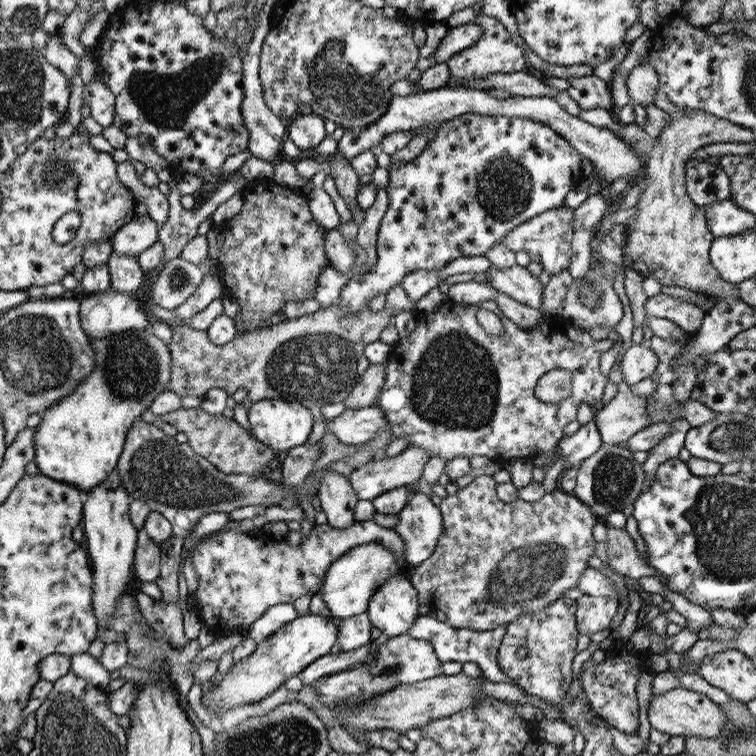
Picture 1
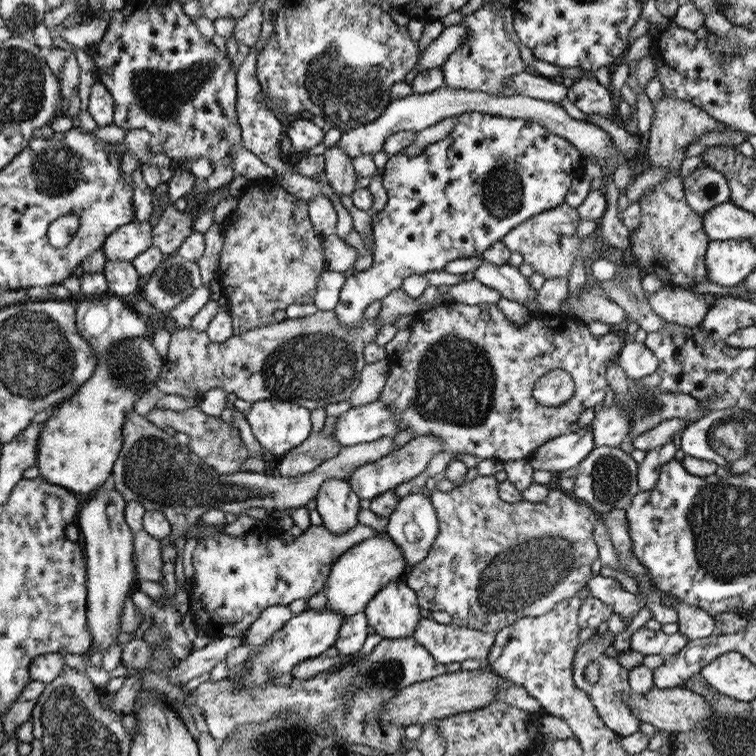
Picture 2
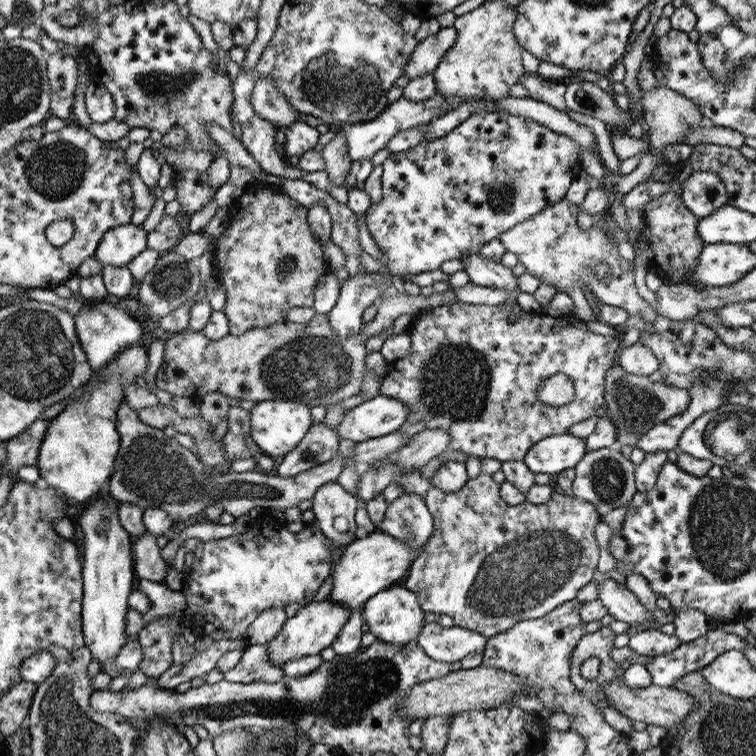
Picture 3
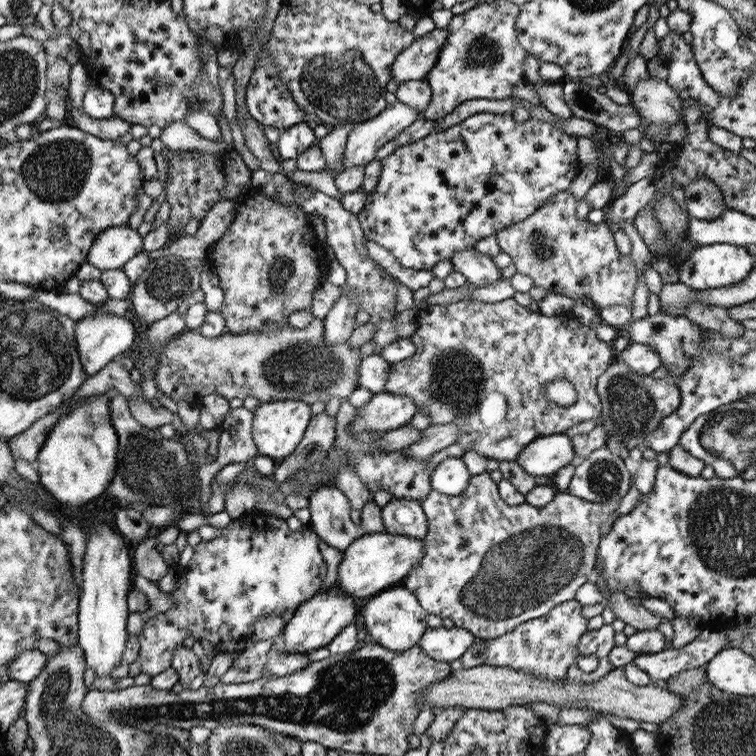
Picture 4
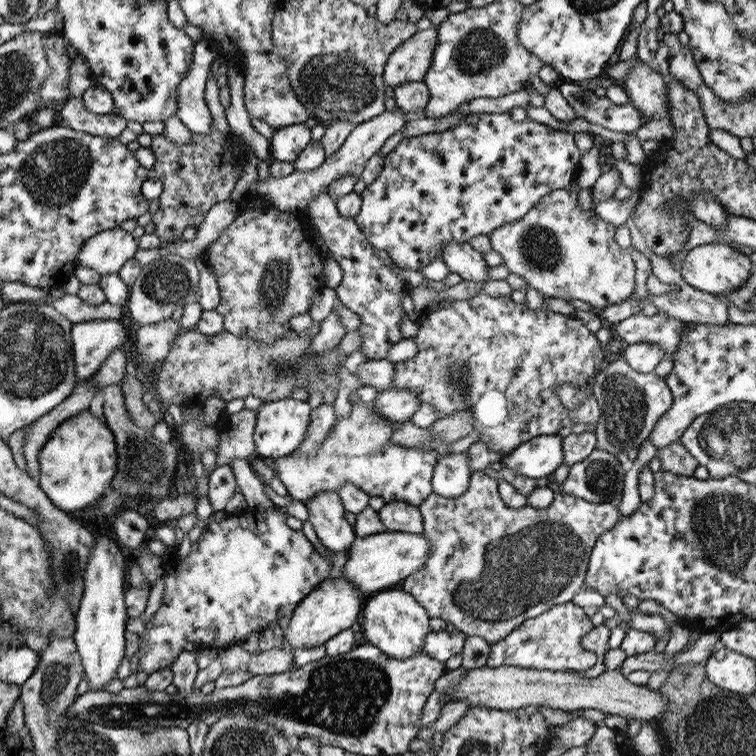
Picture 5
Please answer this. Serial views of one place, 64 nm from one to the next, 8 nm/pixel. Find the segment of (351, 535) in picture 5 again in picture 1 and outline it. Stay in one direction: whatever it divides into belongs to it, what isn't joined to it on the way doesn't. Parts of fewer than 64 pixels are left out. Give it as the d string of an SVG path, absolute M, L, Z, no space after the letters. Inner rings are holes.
M329 470L321 478L321 484L315 490L315 496L319 498L321 512L325 514L329 526L347 528L355 524L355 506L359 498L345 476Z

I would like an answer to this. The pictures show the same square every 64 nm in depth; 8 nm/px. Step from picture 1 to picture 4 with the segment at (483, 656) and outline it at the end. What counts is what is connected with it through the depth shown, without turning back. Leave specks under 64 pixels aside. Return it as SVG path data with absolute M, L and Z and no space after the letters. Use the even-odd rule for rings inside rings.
M427 628L427 632L421 636L419 640L419 648L421 652L435 660L435 662L443 662L443 664L451 664L455 660L459 660L467 648L471 648L471 644L475 642L475 636L467 630L461 628Z

